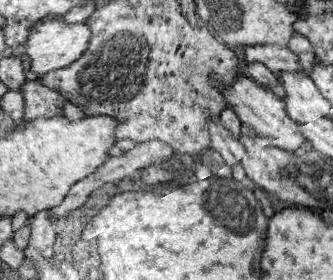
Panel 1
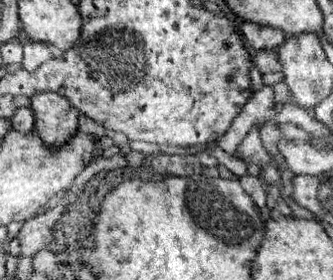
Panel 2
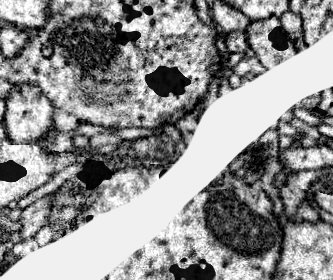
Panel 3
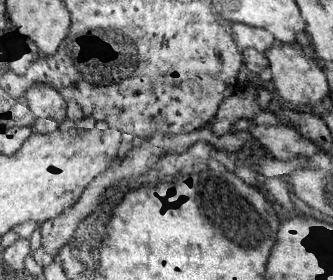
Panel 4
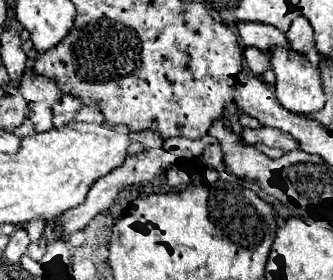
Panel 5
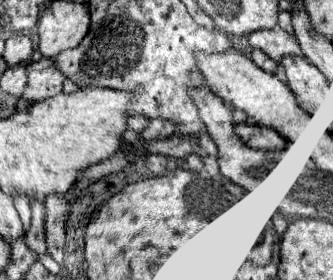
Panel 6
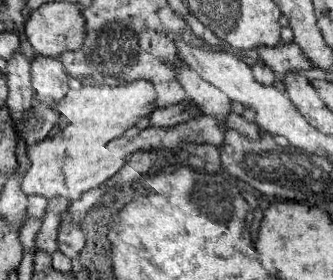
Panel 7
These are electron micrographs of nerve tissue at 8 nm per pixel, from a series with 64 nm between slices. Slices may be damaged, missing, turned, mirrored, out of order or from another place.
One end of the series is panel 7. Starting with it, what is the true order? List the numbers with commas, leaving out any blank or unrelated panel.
7, 6, 1, 5, 4, 2, 3

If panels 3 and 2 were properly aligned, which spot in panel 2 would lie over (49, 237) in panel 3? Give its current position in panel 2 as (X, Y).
(44, 261)

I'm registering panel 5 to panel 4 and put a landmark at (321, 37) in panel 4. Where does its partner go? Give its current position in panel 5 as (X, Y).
(320, 27)

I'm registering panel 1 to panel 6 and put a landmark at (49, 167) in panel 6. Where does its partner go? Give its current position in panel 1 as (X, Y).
(54, 184)

